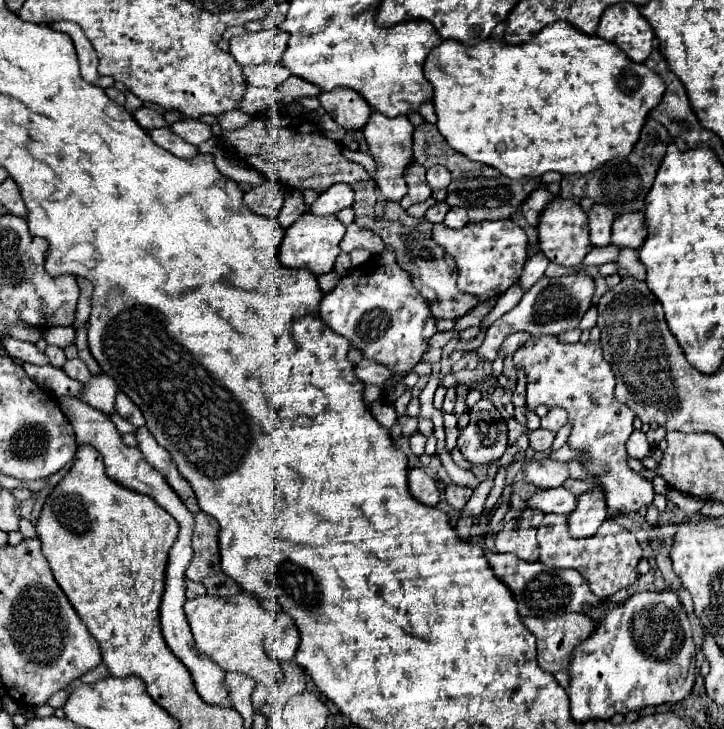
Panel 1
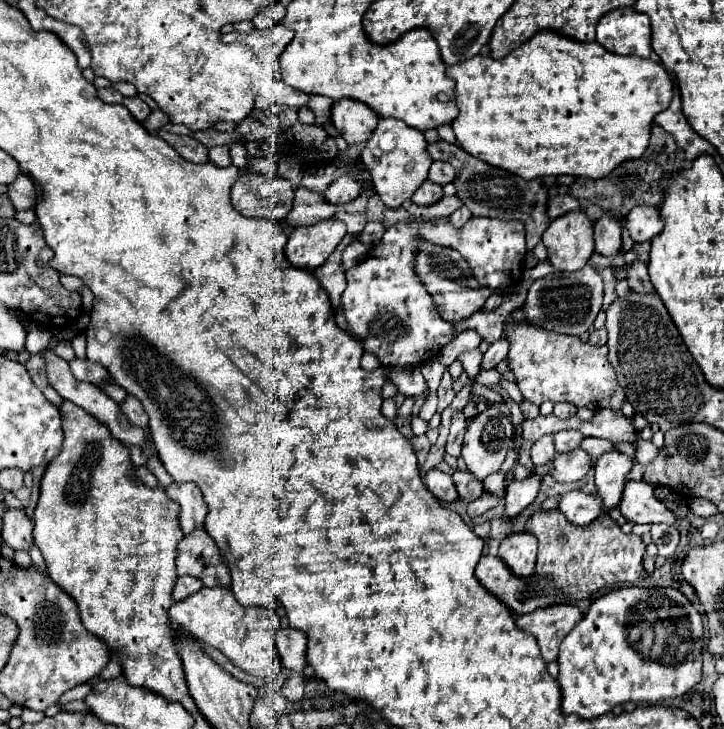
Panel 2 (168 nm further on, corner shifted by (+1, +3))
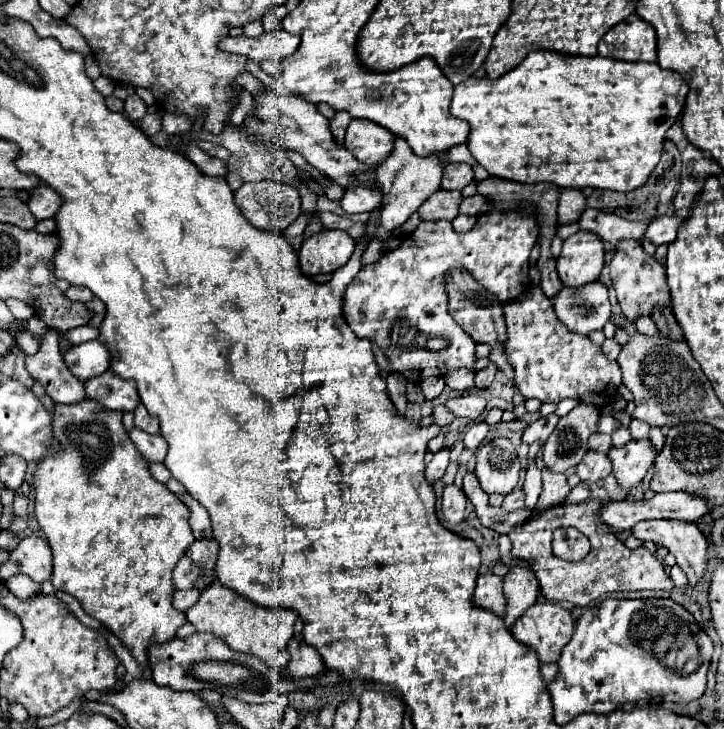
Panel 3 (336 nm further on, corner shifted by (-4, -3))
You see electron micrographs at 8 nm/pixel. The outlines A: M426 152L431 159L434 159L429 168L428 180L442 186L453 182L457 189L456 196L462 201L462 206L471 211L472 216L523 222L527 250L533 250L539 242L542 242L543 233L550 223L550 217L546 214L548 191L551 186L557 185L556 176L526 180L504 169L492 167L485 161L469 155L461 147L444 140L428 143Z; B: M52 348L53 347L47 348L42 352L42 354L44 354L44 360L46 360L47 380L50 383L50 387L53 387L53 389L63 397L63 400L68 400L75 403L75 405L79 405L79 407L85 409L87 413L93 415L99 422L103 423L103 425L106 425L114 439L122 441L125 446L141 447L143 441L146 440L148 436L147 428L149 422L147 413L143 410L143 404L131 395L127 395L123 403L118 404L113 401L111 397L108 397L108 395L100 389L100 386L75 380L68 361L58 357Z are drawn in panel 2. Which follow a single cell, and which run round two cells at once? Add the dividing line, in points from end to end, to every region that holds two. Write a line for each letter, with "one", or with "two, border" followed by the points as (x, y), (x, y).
A: two, border (434, 160), (445, 160), (453, 167), (455, 172), (453, 181)
B: two, border (119, 404), (118, 407), (122, 414), (132, 424), (146, 429)

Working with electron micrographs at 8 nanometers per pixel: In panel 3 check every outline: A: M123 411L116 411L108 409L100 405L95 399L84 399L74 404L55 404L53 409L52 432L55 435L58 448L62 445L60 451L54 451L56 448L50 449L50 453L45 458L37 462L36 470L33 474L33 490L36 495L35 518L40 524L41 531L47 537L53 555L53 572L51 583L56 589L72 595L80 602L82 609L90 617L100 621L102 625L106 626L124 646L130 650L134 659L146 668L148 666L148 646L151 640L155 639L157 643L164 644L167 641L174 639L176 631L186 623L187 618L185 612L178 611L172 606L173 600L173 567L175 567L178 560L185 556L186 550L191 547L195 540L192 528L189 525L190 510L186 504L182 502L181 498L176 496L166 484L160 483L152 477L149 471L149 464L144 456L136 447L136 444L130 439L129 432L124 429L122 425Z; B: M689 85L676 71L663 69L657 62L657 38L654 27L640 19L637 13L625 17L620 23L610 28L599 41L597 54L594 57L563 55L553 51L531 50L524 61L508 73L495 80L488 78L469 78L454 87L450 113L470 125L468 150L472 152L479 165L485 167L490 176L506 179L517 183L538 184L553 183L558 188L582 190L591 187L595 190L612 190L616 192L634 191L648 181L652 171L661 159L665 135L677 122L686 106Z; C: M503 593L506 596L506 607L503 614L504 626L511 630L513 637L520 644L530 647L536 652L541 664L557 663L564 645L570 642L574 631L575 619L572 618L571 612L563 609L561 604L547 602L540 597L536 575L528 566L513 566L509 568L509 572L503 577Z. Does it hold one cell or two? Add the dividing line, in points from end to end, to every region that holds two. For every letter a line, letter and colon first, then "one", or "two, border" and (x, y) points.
A: one
B: two, border (597, 54), (619, 60), (656, 62)
C: two, border (540, 598), (513, 623), (510, 627), (511, 629)

